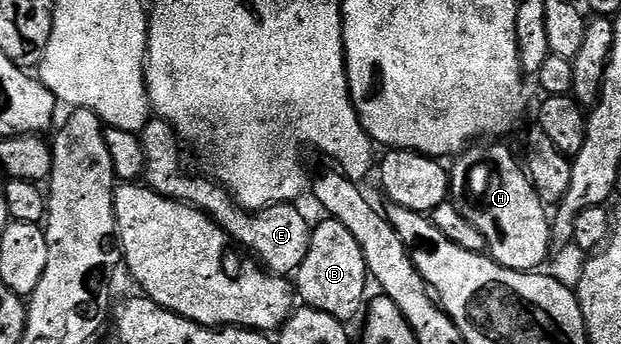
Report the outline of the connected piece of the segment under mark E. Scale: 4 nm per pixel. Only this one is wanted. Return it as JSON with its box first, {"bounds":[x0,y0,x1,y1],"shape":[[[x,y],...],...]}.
{"bounds":[140,118,312,277],"shape":[[[151,118],[149,125],[140,133],[140,138],[146,153],[144,179],[158,194],[189,203],[215,219],[218,226],[230,234],[231,240],[239,248],[257,256],[267,271],[283,277],[293,276],[297,272],[310,248],[312,223],[297,211],[294,203],[278,203],[275,207],[251,213],[240,207],[234,195],[213,178],[193,179],[190,175],[178,175],[178,162],[182,159],[178,152],[180,139],[174,127],[165,119]]]}

